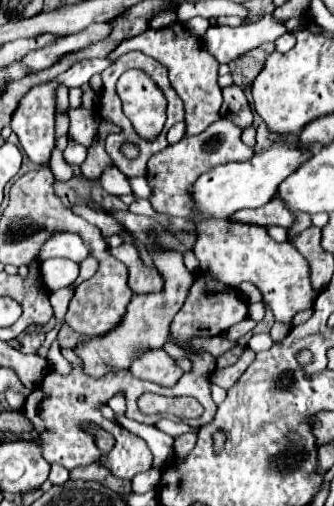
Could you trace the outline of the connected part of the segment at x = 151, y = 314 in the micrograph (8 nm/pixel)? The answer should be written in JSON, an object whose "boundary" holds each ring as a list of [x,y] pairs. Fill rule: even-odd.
{"boundary":[[[148,231],[148,253],[150,253],[152,261],[156,263],[156,267],[160,267],[164,281],[166,281],[166,289],[160,293],[136,295],[128,305],[124,321],[116,329],[112,329],[108,335],[100,337],[100,339],[88,339],[88,343],[76,347],[78,355],[84,361],[86,373],[92,377],[102,377],[110,369],[128,369],[132,363],[132,357],[136,353],[140,353],[142,349],[160,349],[166,341],[170,341],[170,335],[168,335],[170,323],[172,323],[174,315],[178,313],[178,309],[186,301],[188,287],[192,285],[194,273],[190,273],[184,267],[180,251],[160,247],[154,231]]]}

